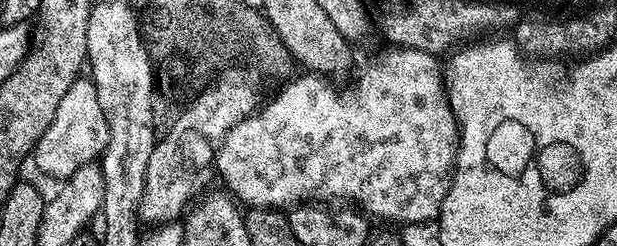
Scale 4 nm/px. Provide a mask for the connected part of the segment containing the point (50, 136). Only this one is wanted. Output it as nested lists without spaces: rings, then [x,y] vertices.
[[[79,75],[76,83],[68,87],[64,99],[60,99],[60,107],[56,107],[56,115],[52,115],[52,123],[48,123],[48,131],[34,144],[32,162],[42,173],[50,177],[65,179],[71,177],[80,167],[89,161],[98,161],[109,141],[110,118],[106,116],[104,107],[98,98],[98,88],[89,76]]]

